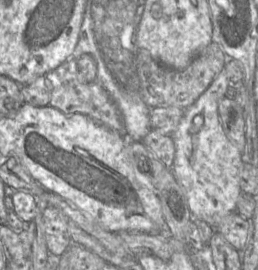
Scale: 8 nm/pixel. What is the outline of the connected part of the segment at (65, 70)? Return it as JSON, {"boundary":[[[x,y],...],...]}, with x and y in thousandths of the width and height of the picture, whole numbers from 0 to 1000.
{"boundary":[[[267,211],[236,241],[174,278],[198,311],[190,393],[225,404],[256,426],[318,422],[341,430],[372,456],[492,507],[473,430],[450,385],[380,300],[353,307],[314,300],[298,256],[298,219]]]}

